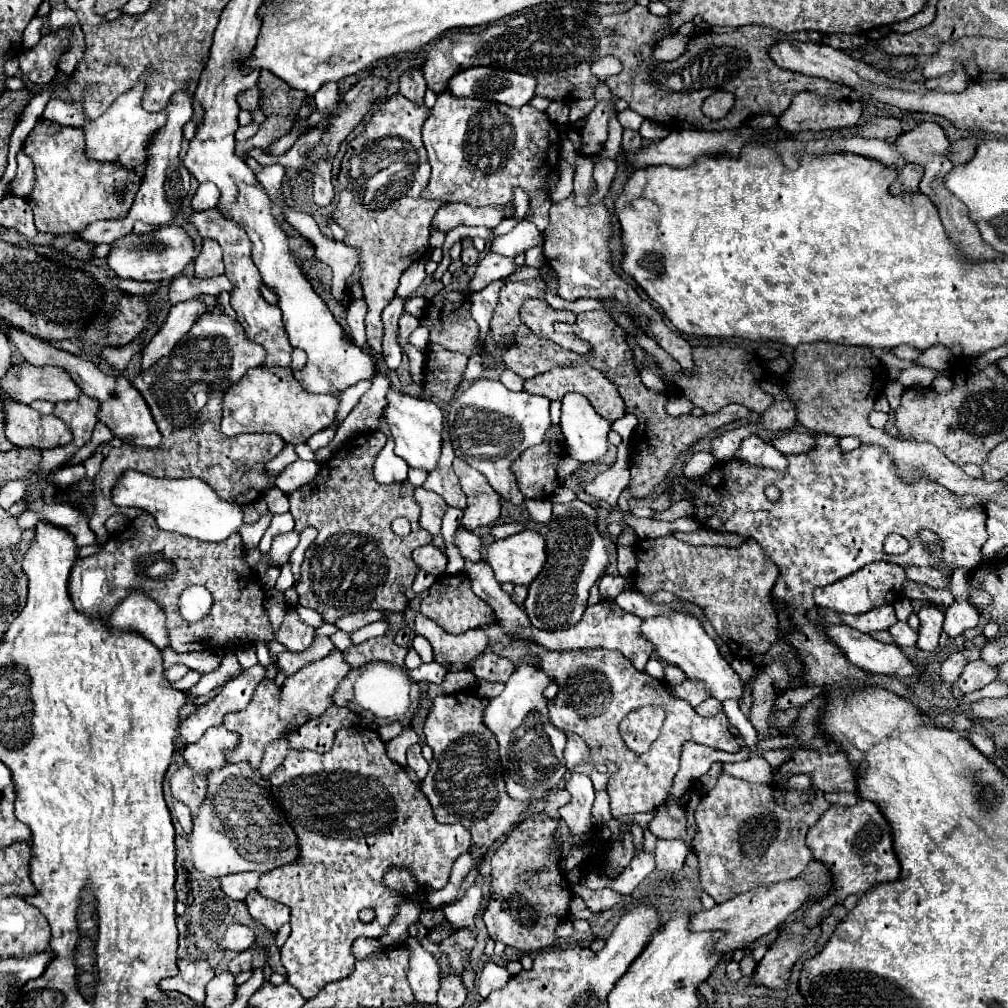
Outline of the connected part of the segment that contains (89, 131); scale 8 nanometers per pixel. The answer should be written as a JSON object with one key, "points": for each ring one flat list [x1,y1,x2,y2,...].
{"points":[[151,66,145,70,143,78,125,94,121,94,105,114,101,114,95,124,87,124,85,136,87,136,87,146,85,152,89,158,99,160,99,162,121,162,123,166,137,168,147,160,147,150,151,144,151,138,159,128,165,126,167,114,165,112,147,112,141,106,141,98,145,92,145,80,151,76]]}

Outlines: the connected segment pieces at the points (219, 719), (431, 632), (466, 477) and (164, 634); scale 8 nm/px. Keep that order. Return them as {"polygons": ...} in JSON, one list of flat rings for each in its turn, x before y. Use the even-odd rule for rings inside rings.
{"polygons":[[[255,664,247,670,243,670,231,682,227,682,213,700,199,706,195,714,191,714,187,720,183,720,183,736,185,736,183,744,197,742,207,728,223,724,223,718,227,714,241,712,251,702,255,688,265,678,267,678,265,668,261,664]],[[423,614,415,616,413,630,415,634,421,634,429,640,429,644,433,646,435,662,451,672,469,668,473,660,485,652,489,642,481,628,469,630,465,634,451,634,447,630,443,632,443,628,439,628,435,620,429,620]],[[455,458,453,460,455,474,459,476,461,488,467,494,467,508,463,510,461,528,473,530,477,526,493,524,501,514,501,498,491,488,491,484,485,480,481,472,471,468,467,462]],[[129,590,129,594,111,612,107,624,113,630,135,630,153,642,159,650,169,648,169,630,165,622,165,612,159,610,145,592]]]}

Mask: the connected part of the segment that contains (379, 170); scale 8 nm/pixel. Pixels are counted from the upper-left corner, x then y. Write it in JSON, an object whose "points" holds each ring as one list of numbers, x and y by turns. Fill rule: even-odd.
{"points":[[395,94,387,100,381,102,381,106,373,112,371,120,363,126,363,132,353,136,347,144,347,152,341,162,341,170,337,174,337,184,339,184,339,202,333,210,333,220,347,230,345,244,359,246,361,248,361,286,365,292,365,302,369,306,367,316,365,316,365,326,367,326,367,342,375,354,381,352,381,336,383,336,383,326,381,326,381,312,383,308,391,302,395,296,395,290,399,286,401,274,417,260,423,260,429,252,429,234,431,234,431,222,439,206,445,202,439,200,423,200,421,192,425,190,431,174,431,166,427,160,427,152,421,140,421,128,425,120,429,118,429,108,423,104,417,104,401,94]]}

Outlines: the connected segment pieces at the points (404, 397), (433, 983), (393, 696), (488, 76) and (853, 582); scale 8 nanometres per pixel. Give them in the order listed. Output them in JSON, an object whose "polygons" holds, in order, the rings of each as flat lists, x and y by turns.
{"polygons":[[[395,388,389,390,387,394,387,424,391,428,391,436,395,440,395,452,397,456,401,456,403,460,407,460,407,464,411,468,421,468,425,472,433,472,439,456,441,456,441,430,443,430,443,412,439,410,439,406,435,406,435,402,431,400,423,400,423,398,413,398,409,394,403,394]],[[409,938,407,948,411,952,407,980,409,980,409,986,413,990,413,996,419,1004,431,1006,437,1002,439,964,429,952,423,950,423,946,417,938]],[[371,662,347,674,343,684,339,684,339,692,335,692,335,704,347,706,353,712,357,712,363,718,361,720,363,726,375,724,371,728,379,728,391,722,411,722,419,704,419,696,421,688,417,682,413,682,407,676,407,668,395,668,393,664]],[[489,66,467,68,449,80,449,90,455,92,455,96,475,96,481,100,501,102,511,108,529,104,535,96,535,88,537,80,531,76]],[[871,562,863,566,861,570,841,578,839,582,833,582,831,586,815,588,815,604,817,606,829,606,835,612,847,612,847,614,863,614,869,612,871,608,877,608,881,604,891,604,901,596,901,584,905,580,905,572,901,566,891,564,891,562]]]}

